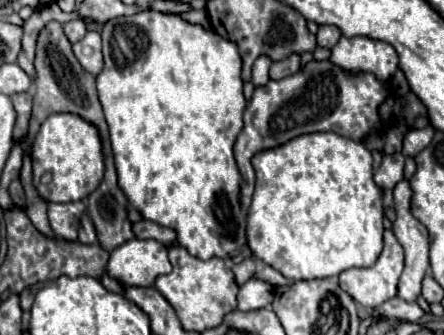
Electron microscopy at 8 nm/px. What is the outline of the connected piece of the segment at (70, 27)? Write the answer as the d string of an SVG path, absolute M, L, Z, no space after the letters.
M83 20L67 22L63 28L65 28L65 36L69 38L69 42L77 42L77 40L81 40L87 34L87 26L85 26Z

